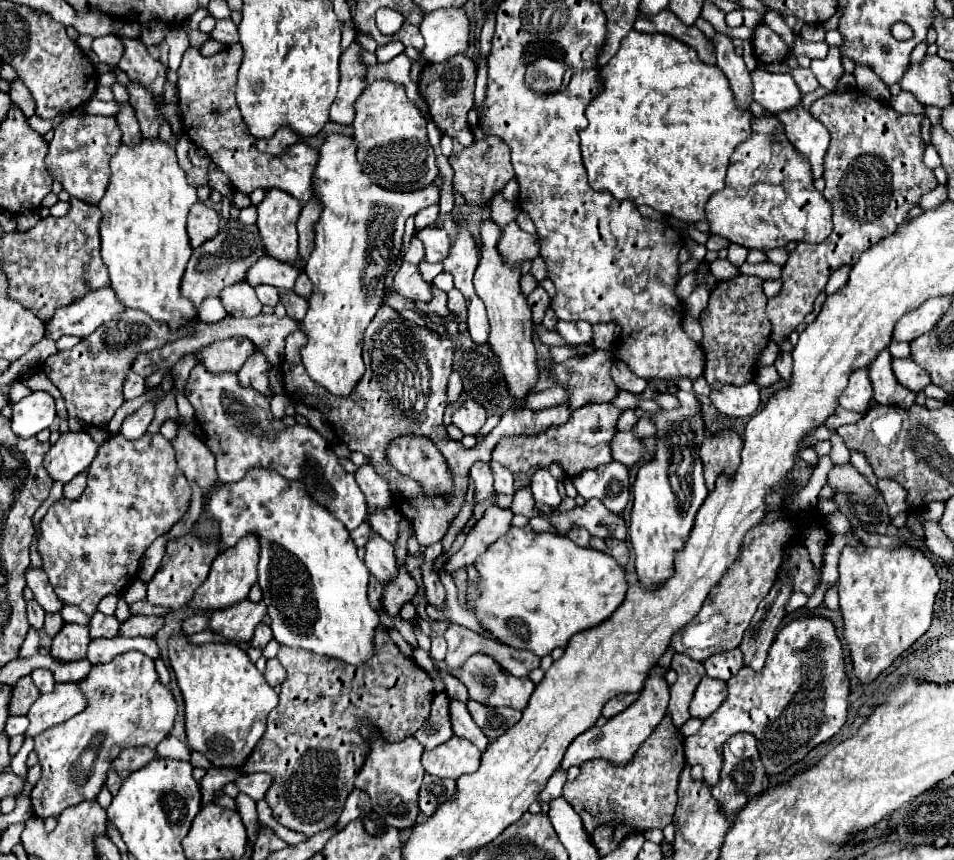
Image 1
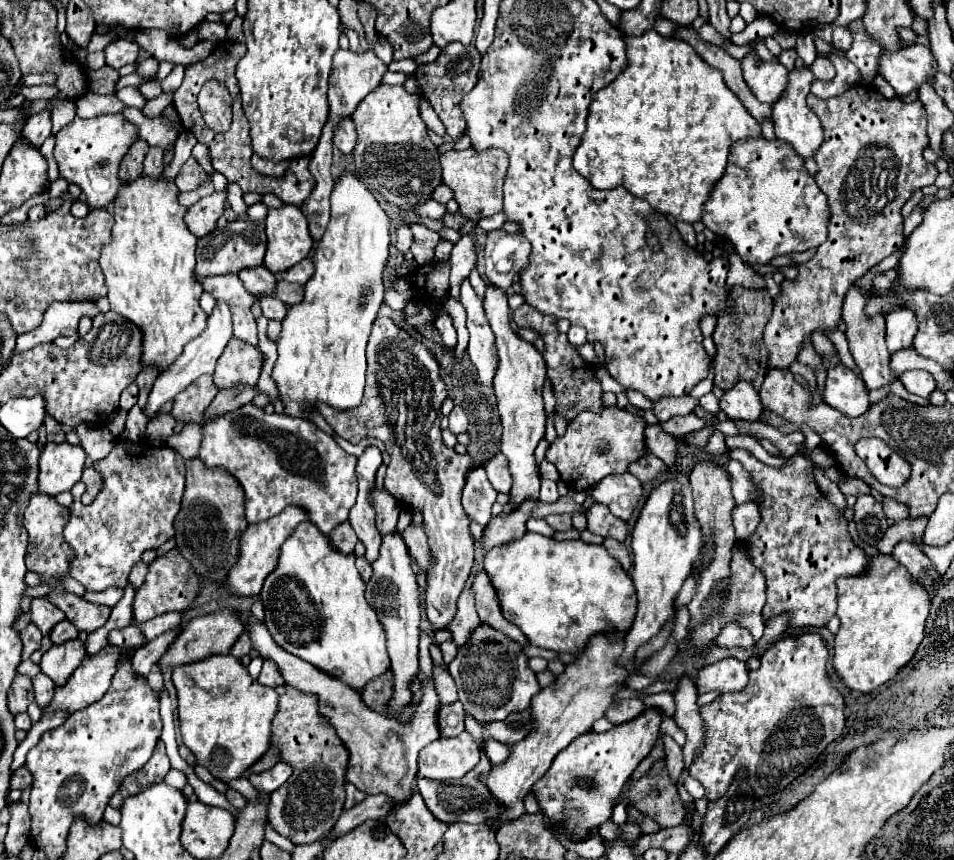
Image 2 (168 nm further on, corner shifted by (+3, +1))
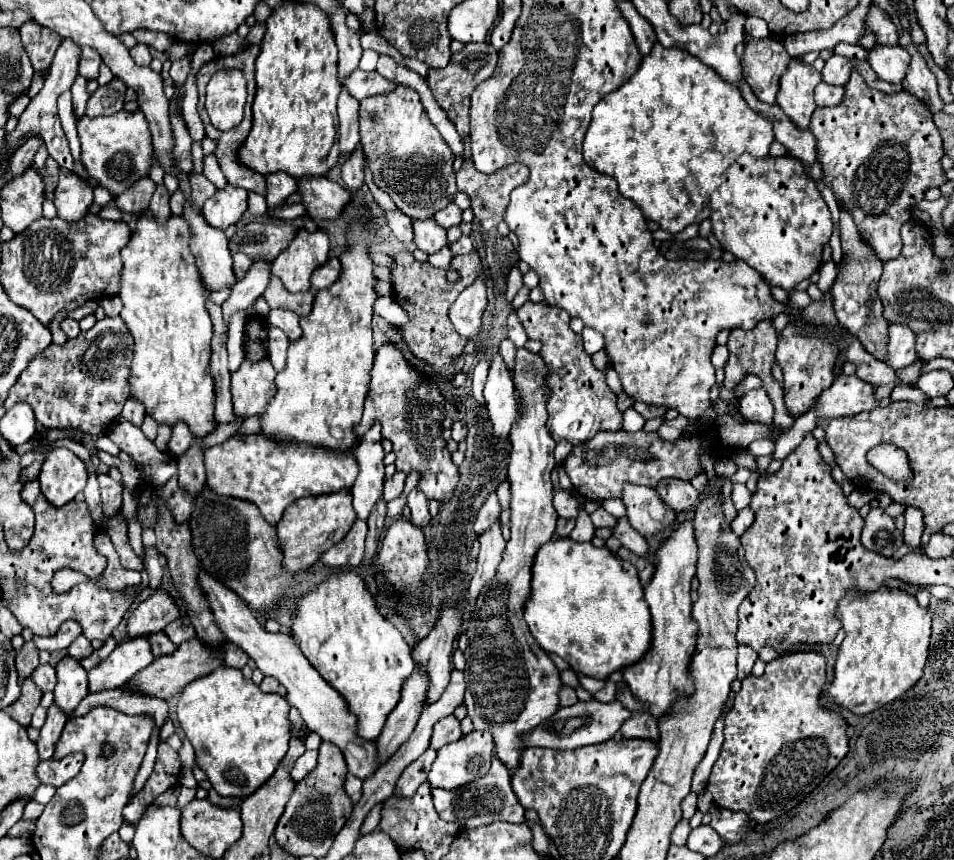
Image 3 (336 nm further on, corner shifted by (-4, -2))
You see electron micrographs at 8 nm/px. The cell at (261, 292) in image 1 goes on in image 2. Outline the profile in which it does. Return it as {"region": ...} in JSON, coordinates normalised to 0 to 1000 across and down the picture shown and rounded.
{"region":[[[273,345],[273,357],[277,369],[281,371],[296,373],[300,369],[300,355],[296,355],[296,350],[291,350],[289,345]]]}

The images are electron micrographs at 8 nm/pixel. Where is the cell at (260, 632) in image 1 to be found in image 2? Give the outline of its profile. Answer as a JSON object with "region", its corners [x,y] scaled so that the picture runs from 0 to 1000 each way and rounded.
{"region":[[[256,734],[252,741],[249,741],[249,745],[245,748],[245,752],[243,752],[243,762],[245,764],[254,764],[254,762],[258,762],[258,759],[262,759],[264,757],[264,745],[262,745],[262,736],[260,734]]]}

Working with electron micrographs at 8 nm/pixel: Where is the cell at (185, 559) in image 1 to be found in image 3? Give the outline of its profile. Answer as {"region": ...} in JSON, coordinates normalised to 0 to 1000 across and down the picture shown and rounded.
{"region":[[[162,686],[139,709],[133,723],[133,740],[146,742],[160,735],[171,735],[177,723],[186,721],[186,716],[190,714],[183,698],[173,686]]]}

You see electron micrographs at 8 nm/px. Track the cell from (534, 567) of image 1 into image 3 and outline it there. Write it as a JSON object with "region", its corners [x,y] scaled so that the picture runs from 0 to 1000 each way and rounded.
{"region":[[[580,626],[578,630],[573,630],[561,647],[561,656],[559,656],[559,677],[557,677],[557,695],[552,698],[552,705],[550,705],[550,723],[555,728],[555,735],[559,737],[559,742],[563,744],[563,749],[571,756],[571,758],[578,758],[578,760],[584,760],[588,763],[592,770],[596,770],[599,779],[603,779],[605,784],[613,784],[613,786],[619,786],[619,788],[626,788],[626,791],[636,791],[643,781],[655,777],[655,774],[661,774],[661,772],[668,772],[674,763],[676,763],[676,756],[682,753],[682,714],[680,714],[680,705],[674,695],[674,681],[670,677],[670,670],[668,670],[668,663],[661,653],[655,653],[651,651],[647,644],[643,644],[640,640],[636,637],[624,637],[619,630],[603,630],[599,626]]]}

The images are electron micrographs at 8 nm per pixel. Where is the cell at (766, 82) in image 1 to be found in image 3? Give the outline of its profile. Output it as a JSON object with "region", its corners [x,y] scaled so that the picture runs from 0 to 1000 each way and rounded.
{"region":[[[810,42],[798,47],[785,47],[781,51],[777,70],[781,93],[787,100],[789,109],[802,121],[812,121],[817,91],[829,70],[821,49],[812,47]]]}

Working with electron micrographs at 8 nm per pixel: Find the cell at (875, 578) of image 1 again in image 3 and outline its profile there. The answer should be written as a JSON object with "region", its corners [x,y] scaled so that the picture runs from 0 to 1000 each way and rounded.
{"region":[[[921,684],[907,693],[888,688],[877,714],[886,733],[886,744],[879,751],[875,788],[867,802],[867,809],[877,821],[905,833],[940,814],[965,791],[974,763],[976,714],[961,702],[959,693],[942,684]]]}

